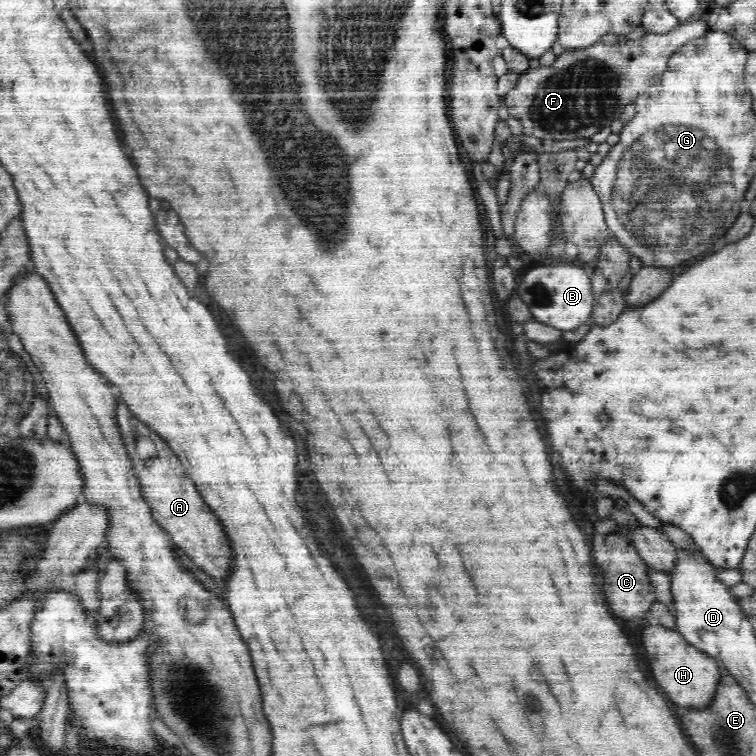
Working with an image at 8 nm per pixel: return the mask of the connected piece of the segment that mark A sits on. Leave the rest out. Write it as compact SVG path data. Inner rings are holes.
M124 402L118 404L115 424L118 425L121 439L139 480L143 499L153 519L171 536L172 544L190 557L192 563L199 566L206 575L226 585L225 580L230 575L228 572L232 572L234 560L227 534L216 512L205 503L194 481L186 476L181 460L174 456L174 452L170 452L166 442L156 432L150 432L150 428L146 428L146 424L142 424L128 410Z

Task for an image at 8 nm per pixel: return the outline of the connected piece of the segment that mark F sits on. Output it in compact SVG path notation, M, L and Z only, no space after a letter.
M705 18L688 20L665 33L646 33L643 37L627 42L606 44L598 41L586 48L566 50L555 58L550 66L530 67L521 73L518 85L510 90L502 100L508 107L510 116L523 124L523 134L536 136L540 140L576 140L591 138L602 127L609 126L621 118L627 104L633 103L640 94L646 93L658 77L667 69L667 61L673 53L684 46L689 40L706 34L709 30Z

